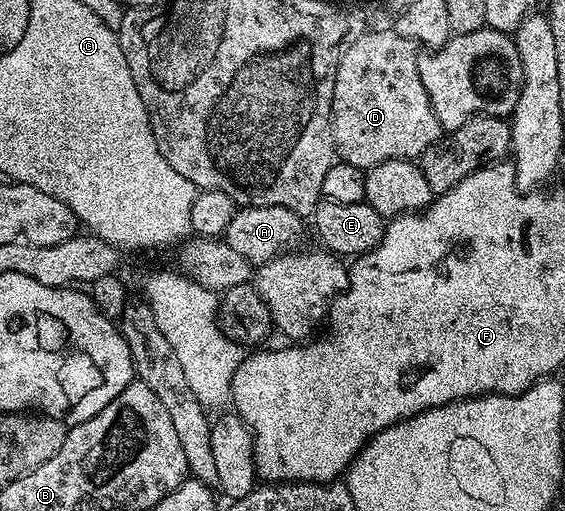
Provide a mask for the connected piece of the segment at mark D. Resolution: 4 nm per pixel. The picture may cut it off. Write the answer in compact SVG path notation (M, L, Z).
M393 28L367 31L344 51L340 67L336 71L336 87L332 95L330 122L334 132L334 147L337 156L352 163L352 167L368 170L388 159L418 159L435 141L443 136L444 130L432 111L428 91L420 83L418 70L419 46L395 33Z

